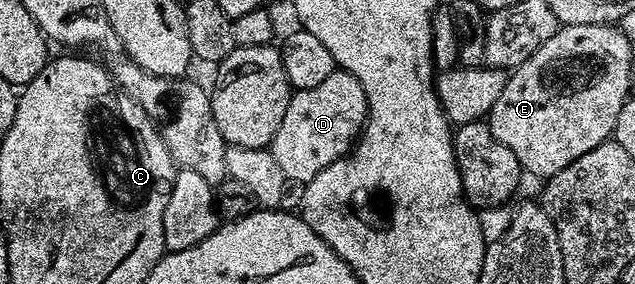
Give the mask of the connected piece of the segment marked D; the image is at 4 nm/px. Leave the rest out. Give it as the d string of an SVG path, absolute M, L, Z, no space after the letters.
M340 68L333 69L331 76L322 80L316 88L293 90L271 147L279 168L283 168L283 176L290 183L298 184L319 176L323 168L352 151L361 131L365 129L368 116L369 105L363 84Z

